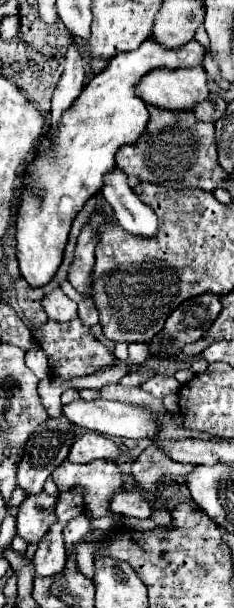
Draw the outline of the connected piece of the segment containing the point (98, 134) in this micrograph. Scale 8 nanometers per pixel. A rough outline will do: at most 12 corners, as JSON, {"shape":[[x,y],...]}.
{"shape":[[152,37],[118,53],[24,171],[16,257],[32,287],[62,263],[70,225],[116,151],[144,133],[134,93],[204,47]]}

